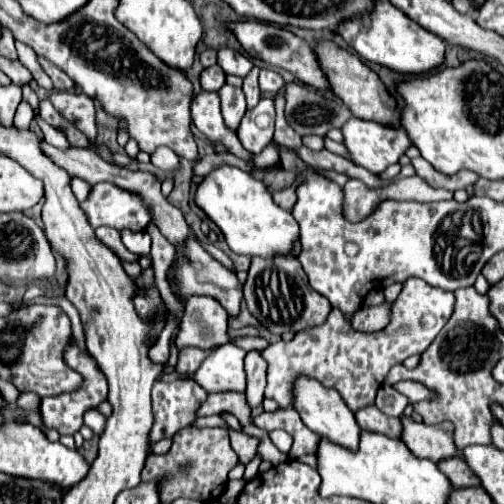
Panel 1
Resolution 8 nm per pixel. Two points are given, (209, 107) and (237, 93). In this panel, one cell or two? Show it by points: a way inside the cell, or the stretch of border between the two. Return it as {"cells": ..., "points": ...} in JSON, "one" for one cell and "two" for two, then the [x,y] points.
{"cells":"two","points":[[218,92],[220,98],[220,113],[222,114],[223,120],[225,121],[225,124],[229,128],[231,128],[231,130],[236,131]]}

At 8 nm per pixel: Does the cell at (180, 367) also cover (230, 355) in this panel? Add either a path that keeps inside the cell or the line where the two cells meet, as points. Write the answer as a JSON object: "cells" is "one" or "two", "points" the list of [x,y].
{"cells":"two","points":[[191,378],[199,369],[199,366],[201,366],[203,360],[208,358],[208,355],[211,355],[216,349],[219,349],[220,345]]}

